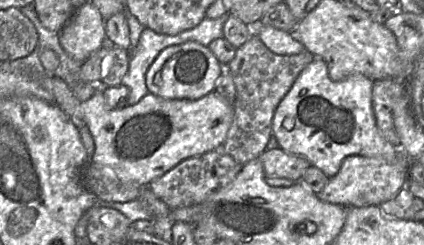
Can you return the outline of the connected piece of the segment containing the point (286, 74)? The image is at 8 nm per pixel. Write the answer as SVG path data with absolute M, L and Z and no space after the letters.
M255 34L239 48L228 64L236 89L233 102L234 117L221 148L238 164L244 166L258 158L266 149L272 135L272 121L281 100L288 93L299 74L315 59L304 49L296 55L277 55L270 51Z

